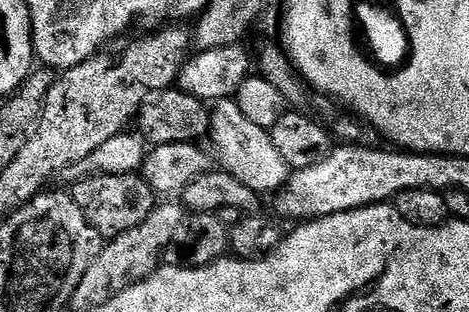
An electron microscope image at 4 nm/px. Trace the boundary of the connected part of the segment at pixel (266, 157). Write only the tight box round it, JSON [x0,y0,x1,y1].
[210,100,290,195]

